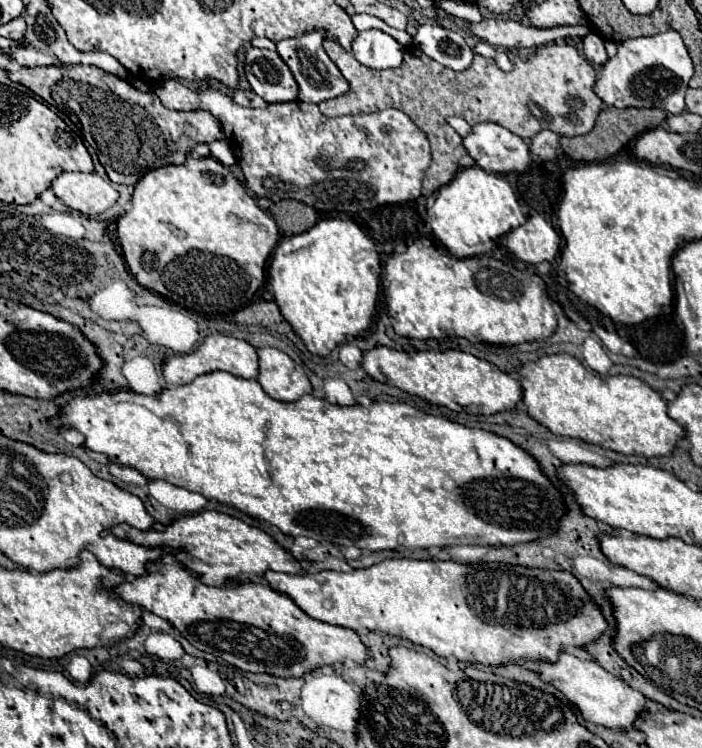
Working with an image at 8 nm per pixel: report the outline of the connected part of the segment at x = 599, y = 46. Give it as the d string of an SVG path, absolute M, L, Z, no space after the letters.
M592 32L584 38L584 54L594 64L604 64L608 60L604 40L598 34L592 34Z

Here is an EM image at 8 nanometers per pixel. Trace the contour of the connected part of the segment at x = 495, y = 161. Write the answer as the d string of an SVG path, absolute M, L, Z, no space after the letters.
M494 122L472 126L462 144L474 162L486 172L522 172L532 162L528 144Z

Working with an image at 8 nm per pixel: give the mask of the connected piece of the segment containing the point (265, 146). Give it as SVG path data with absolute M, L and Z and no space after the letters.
M168 78L154 84L156 96L170 110L208 110L220 120L224 136L236 154L236 160L244 172L246 186L256 194L278 202L282 198L300 200L322 212L360 212L382 204L398 204L416 200L422 190L424 170L430 166L430 144L428 138L412 124L412 120L396 110L386 108L372 114L338 116L326 118L320 114L316 104L306 102L286 102L268 104L266 108L244 108L238 106L230 96L218 90L192 92L182 82Z

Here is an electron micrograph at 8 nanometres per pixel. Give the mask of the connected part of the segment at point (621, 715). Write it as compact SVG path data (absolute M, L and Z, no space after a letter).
M562 652L558 656L556 664L546 664L546 662L536 662L536 666L540 668L540 678L554 684L556 688L562 690L562 694L574 702L582 716L588 722L594 724L602 724L606 728L612 730L620 730L620 732L628 732L634 730L634 722L638 718L638 714L648 712L648 698L634 690L632 686L628 686L622 678L610 674L608 670L604 670L600 664L590 662L590 660L580 660L578 656L572 656L568 652Z

